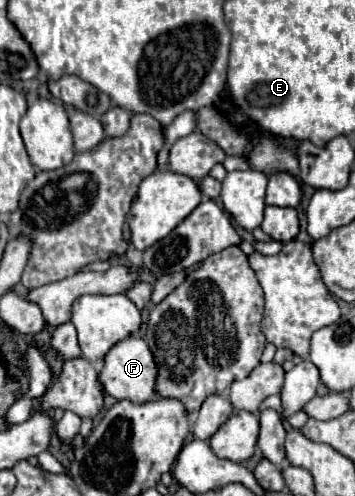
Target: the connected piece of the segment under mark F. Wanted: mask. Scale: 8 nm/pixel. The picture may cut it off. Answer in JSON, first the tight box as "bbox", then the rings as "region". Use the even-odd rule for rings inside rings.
{"bbox":[98,337,156,403],"region":[[[128,337],[116,343],[102,359],[102,369],[98,373],[98,381],[102,389],[114,399],[130,399],[132,403],[146,403],[146,399],[154,397],[154,381],[156,381],[156,365],[148,345],[140,337]]]}

